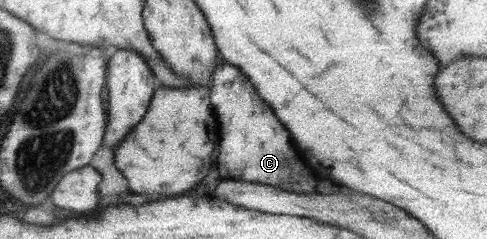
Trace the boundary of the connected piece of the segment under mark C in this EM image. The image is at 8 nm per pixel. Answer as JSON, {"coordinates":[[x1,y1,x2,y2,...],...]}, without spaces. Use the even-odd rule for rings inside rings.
{"coordinates":[[221,61,217,64,211,75,209,100,219,127,216,165,220,179,264,184,299,194,316,192,319,179,308,173,290,143,288,131,237,67]]}

